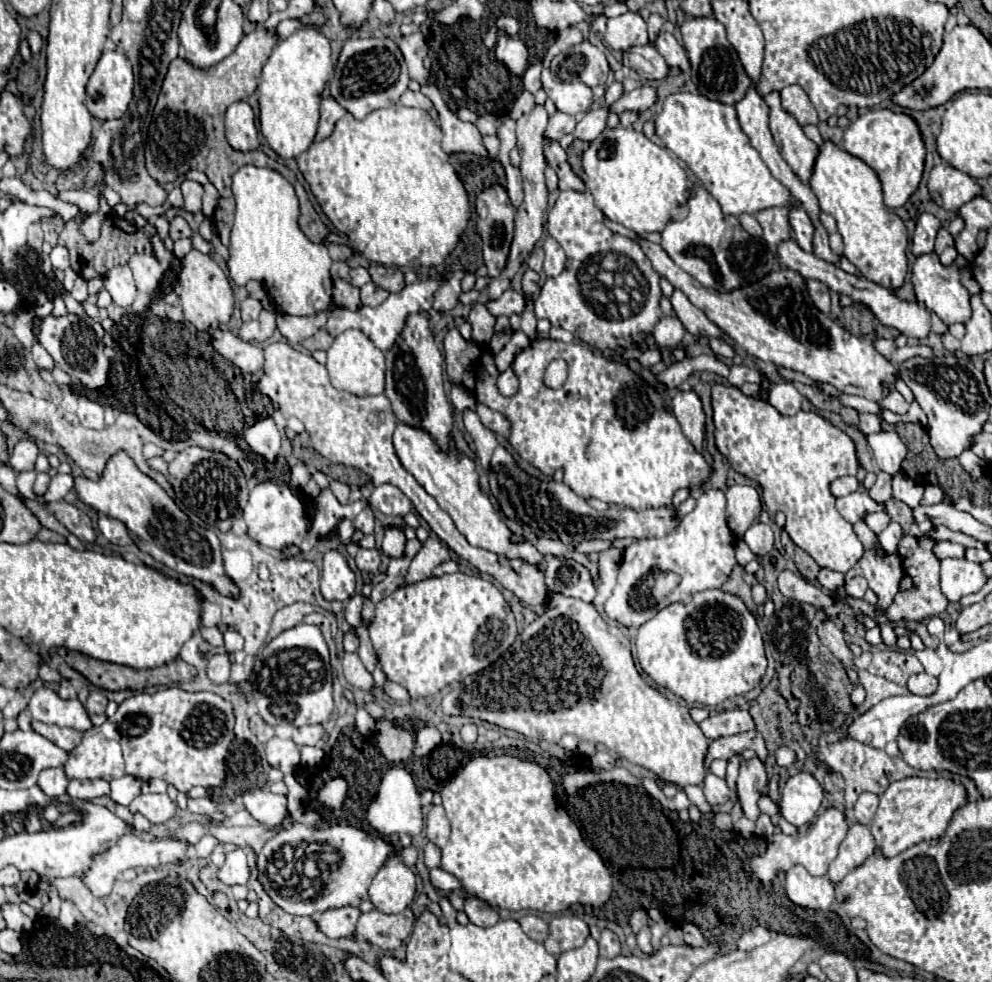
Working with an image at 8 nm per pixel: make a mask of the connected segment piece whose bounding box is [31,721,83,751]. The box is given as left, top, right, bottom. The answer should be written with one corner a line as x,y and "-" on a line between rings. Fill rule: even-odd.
33,721
31,727
33,727
33,731
37,731
39,735
43,735
45,739
49,739
51,743
55,743
57,747
61,747
65,751
75,749
83,737
83,731
69,729
69,727
57,727
57,725
45,725
41,721

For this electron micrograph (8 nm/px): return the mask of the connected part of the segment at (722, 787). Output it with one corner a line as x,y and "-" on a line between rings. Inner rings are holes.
707,773
705,781
703,781
703,793
705,793
707,803
711,803
711,805
723,805
729,801
729,787
727,787
725,779
721,779
713,773

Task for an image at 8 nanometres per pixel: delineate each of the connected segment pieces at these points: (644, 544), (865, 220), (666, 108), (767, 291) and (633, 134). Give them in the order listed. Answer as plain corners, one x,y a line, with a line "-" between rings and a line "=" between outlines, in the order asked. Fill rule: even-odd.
709,489
703,491
696,502
695,509
687,513
667,537
635,541
625,549
617,585
605,603
611,619
637,629
661,607
673,601
687,603
697,591
717,589
727,581
737,559
735,541
725,519
725,495
723,491
=
823,141
809,185
819,199
821,211
835,217
837,229
845,243
843,255
857,267
859,275
887,289
901,287
907,273
905,251
909,237
901,217
889,213
883,203
883,187
877,173
859,157
839,149
831,141
=
673,93
665,99
655,129
667,149
685,161
691,173
719,201
723,213
737,217
741,213
755,215
769,207
801,207
789,189
771,175
759,151
743,133
733,105
711,101
699,93
=
641,241
641,247
651,259
653,269
673,287
681,289
687,299
699,307
731,339
735,347
743,349
745,353
763,361
773,361
785,369
805,373
815,381
831,383
841,393
861,395
873,401
881,401
887,389
893,389
897,379
895,367
875,351
869,339
853,337
835,319
815,309
807,293
805,279
799,273
791,269
779,269
757,283
745,285
743,289
721,293
717,289
699,285
699,281
695,281
669,259
661,245
=
615,127
605,129
597,139
589,143
589,149
583,153
583,169
587,175
587,189
595,197
595,205
615,223
625,225
627,229
633,229
639,235
647,235
651,231
661,231
669,217
683,219
687,213
685,201
687,191
691,187
689,175
683,167
683,163
673,157
667,149
661,149
659,145
651,143
641,131
635,131
631,127

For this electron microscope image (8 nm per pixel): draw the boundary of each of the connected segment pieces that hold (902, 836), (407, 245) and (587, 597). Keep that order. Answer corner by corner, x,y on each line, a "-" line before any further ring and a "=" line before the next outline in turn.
909,777
903,781
895,781
881,795
879,809
869,823
869,831
875,837
877,851
891,859
899,853
907,851
915,843
937,839
945,833
947,823
953,811
965,805
965,787
951,779
927,779
927,777
=
393,105
373,111
361,121
345,113
327,139
315,141
297,157
297,165
335,229
351,239
353,249
379,265
439,265
453,251
469,221
469,199
441,149
441,129
423,109
=
549,557
545,577
553,591
583,599
585,603
591,603
595,597
595,585
589,569
569,557

